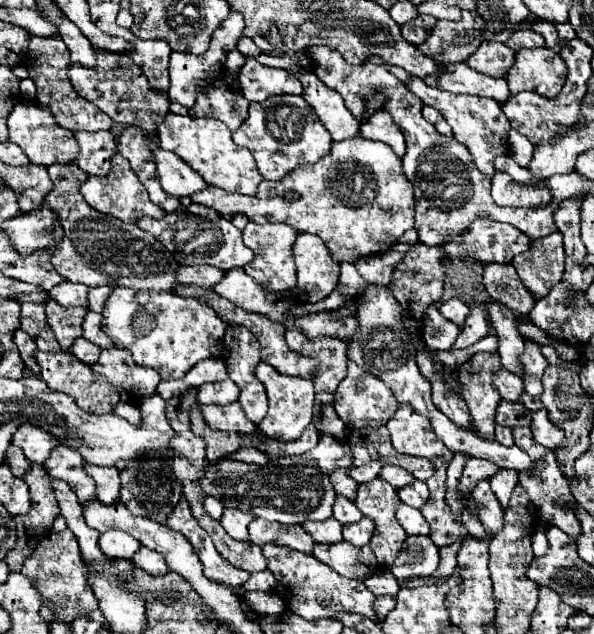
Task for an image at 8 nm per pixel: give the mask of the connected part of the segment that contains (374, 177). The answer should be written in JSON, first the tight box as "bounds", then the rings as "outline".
{"bounds":[190,137,414,263],"outline":[[[362,137],[334,143],[330,155],[314,165],[296,167],[290,175],[286,175],[286,179],[280,179],[276,183],[262,181],[260,191],[254,197],[208,185],[206,189],[190,195],[190,199],[192,203],[200,203],[218,211],[218,215],[226,219],[232,219],[236,213],[244,213],[250,221],[256,223],[288,223],[302,233],[318,235],[338,263],[352,263],[364,255],[384,253],[402,237],[404,231],[414,227],[414,187],[406,183],[400,159],[390,151],[386,143],[368,141]]]}

